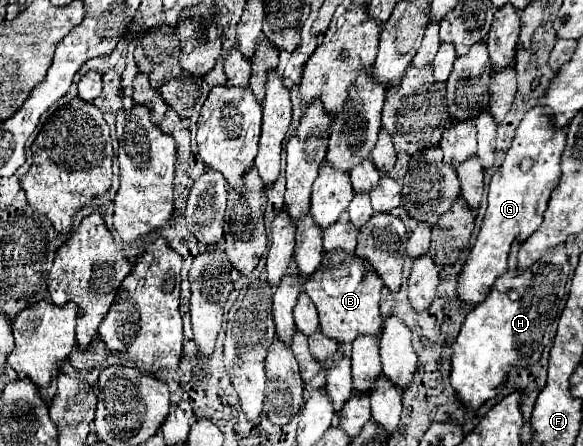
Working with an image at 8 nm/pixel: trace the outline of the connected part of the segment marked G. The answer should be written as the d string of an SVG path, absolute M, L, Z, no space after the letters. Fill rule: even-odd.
M533 107L525 113L515 131L513 145L507 151L503 165L493 173L489 183L489 205L481 231L471 247L467 263L457 277L457 303L459 309L471 311L479 305L495 279L507 271L507 255L513 241L525 241L541 223L551 191L559 183L561 153L565 149L565 131L553 127L547 107Z

